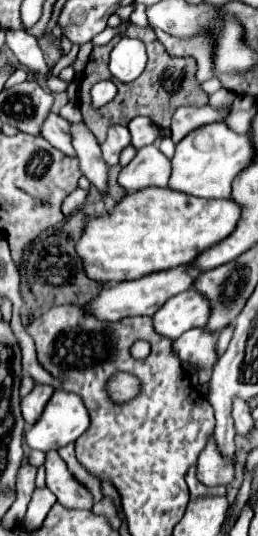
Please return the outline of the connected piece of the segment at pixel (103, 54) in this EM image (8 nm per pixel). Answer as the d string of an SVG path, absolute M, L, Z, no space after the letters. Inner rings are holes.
M129 24L125 34L127 38L139 38L145 48L147 48L147 66L143 70L143 74L137 78L137 82L129 82L129 84L123 84L119 80L115 80L109 72L109 52L111 48L121 40L121 36L115 36L109 44L105 46L95 46L91 56L89 56L89 62L87 62L87 68L83 72L83 78L81 78L81 88L79 88L79 108L81 108L81 114L83 114L83 120L85 124L93 130L93 134L97 136L99 142L105 140L105 134L107 134L107 128L113 126L113 124L121 124L121 126L127 126L129 120L137 118L137 116L147 116L151 118L159 128L169 128L171 126L171 116L173 112L179 108L179 106L205 106L209 102L209 94L205 94L201 90L201 84L197 82L195 78L195 60L193 58L175 58L171 54L167 54L165 46L161 46L161 42L157 42L157 36L153 32L153 28L149 26L135 26L135 24ZM101 80L111 80L115 82L117 86L117 96L101 106L101 108L93 108L91 106L91 100L89 100L89 90L93 84L101 82Z

